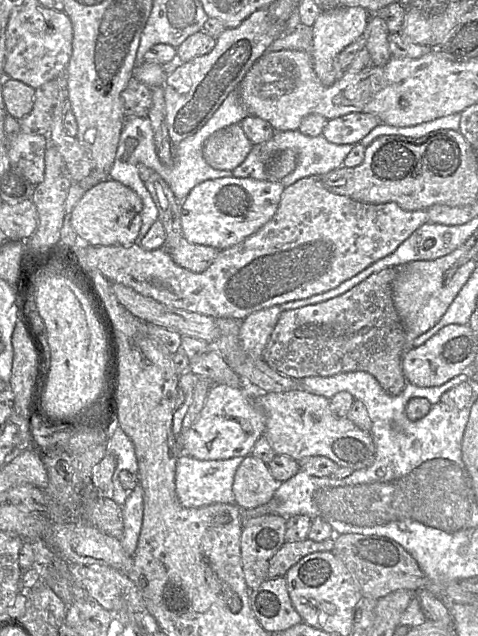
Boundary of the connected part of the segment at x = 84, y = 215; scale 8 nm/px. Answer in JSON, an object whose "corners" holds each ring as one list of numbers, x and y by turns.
{"corners":[[107,179,82,196,69,214,69,220,81,243,131,247,141,227,142,207,142,200,135,191,116,180]]}

